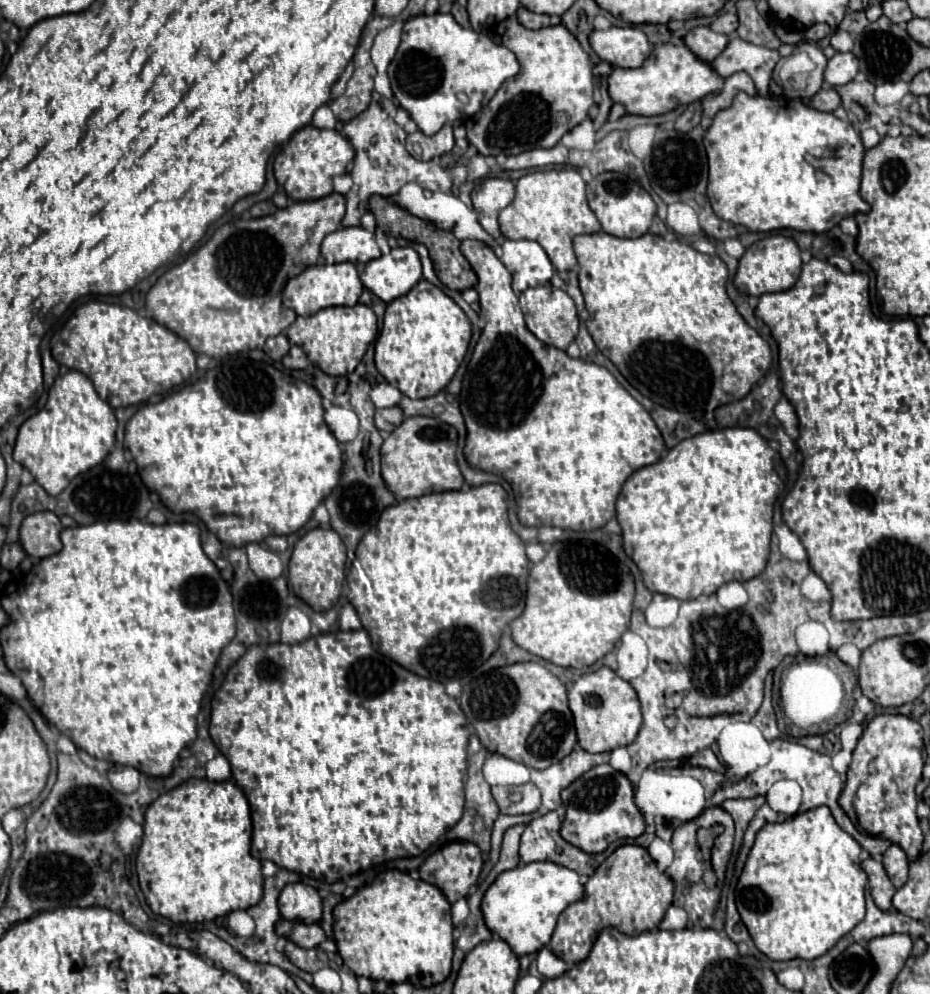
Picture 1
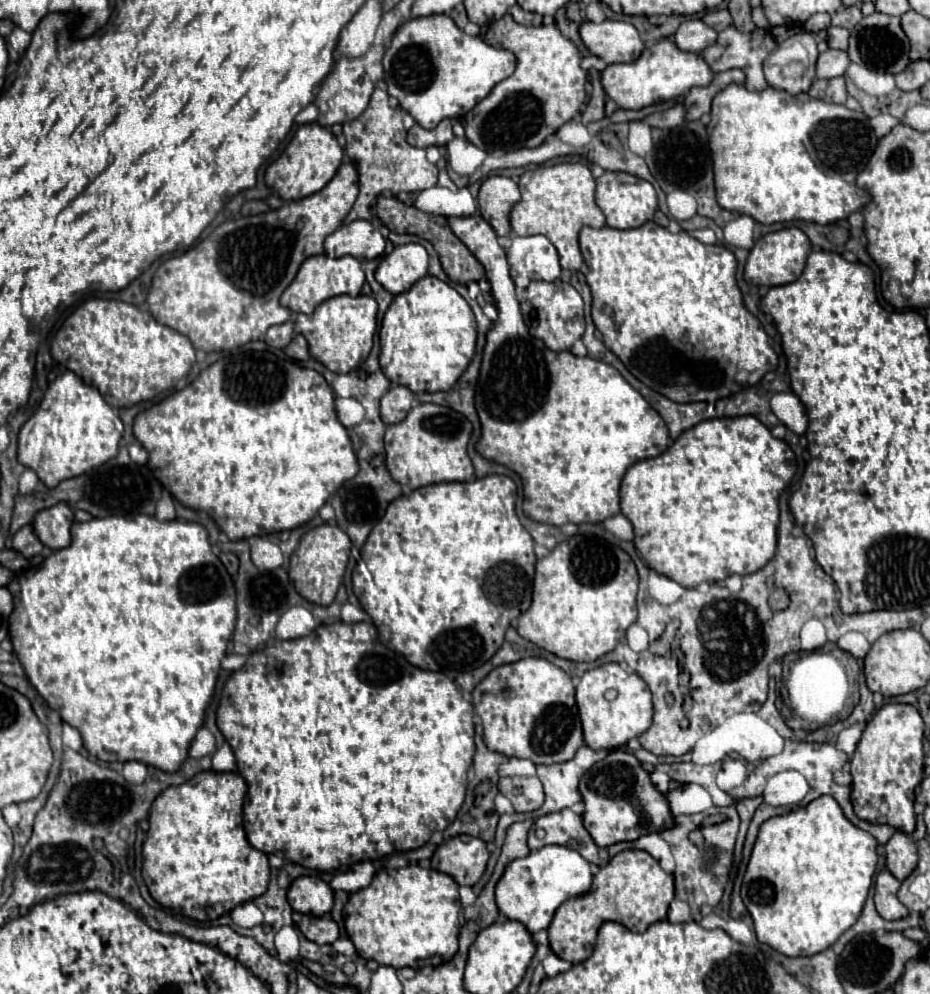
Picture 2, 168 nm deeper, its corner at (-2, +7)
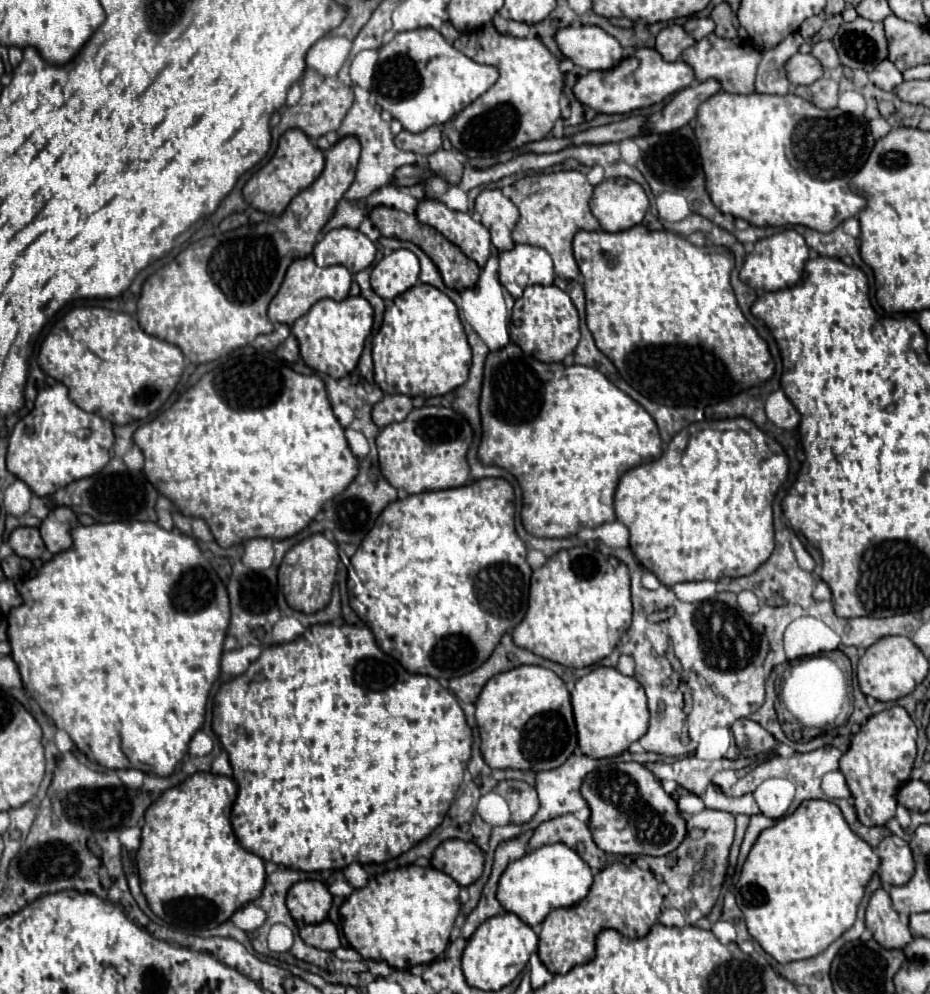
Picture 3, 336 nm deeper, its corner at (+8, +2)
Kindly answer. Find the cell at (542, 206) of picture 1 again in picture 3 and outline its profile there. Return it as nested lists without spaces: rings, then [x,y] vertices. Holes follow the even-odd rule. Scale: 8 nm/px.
[[[562,170],[562,172],[552,172],[552,174],[530,174],[524,176],[520,180],[516,180],[516,184],[512,186],[512,194],[510,200],[518,206],[520,210],[520,220],[512,232],[512,238],[516,244],[530,244],[530,246],[540,246],[544,248],[552,260],[554,260],[554,272],[564,278],[564,280],[576,280],[576,276],[580,274],[578,264],[574,260],[572,254],[572,238],[578,230],[598,230],[600,222],[592,216],[590,212],[590,196],[592,196],[592,186],[588,184],[586,176],[578,170]]]

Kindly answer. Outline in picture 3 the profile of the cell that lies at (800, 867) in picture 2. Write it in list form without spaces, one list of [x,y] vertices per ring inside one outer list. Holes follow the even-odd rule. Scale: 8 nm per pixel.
[[[806,800],[794,814],[784,816],[772,828],[764,830],[752,846],[740,880],[736,900],[744,914],[750,936],[780,964],[812,958],[838,940],[856,920],[872,874],[880,868],[874,848],[850,830],[840,808],[830,800]]]

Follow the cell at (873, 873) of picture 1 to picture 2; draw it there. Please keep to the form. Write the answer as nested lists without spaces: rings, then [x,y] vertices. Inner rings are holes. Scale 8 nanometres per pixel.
[[[882,869],[878,873],[874,887],[876,887],[876,893],[874,893],[876,909],[884,919],[900,919],[908,915],[908,909],[896,897],[896,891],[900,889],[900,881],[892,877],[888,869]]]

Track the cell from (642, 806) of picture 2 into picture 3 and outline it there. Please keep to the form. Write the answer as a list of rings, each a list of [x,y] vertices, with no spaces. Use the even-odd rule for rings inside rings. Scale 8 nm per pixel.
[[[610,762],[596,772],[588,774],[582,784],[582,796],[590,804],[592,816],[590,816],[590,830],[594,836],[594,842],[600,850],[610,854],[646,854],[646,856],[664,856],[674,852],[678,844],[686,836],[686,820],[682,814],[678,814],[676,800],[664,792],[660,780],[638,762]]]

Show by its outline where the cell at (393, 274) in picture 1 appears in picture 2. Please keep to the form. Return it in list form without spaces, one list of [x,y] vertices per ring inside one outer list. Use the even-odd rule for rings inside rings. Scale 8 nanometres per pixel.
[[[406,243],[392,249],[390,255],[380,259],[380,267],[376,269],[376,281],[386,289],[392,291],[392,295],[408,291],[420,277],[428,273],[428,253],[420,243]]]

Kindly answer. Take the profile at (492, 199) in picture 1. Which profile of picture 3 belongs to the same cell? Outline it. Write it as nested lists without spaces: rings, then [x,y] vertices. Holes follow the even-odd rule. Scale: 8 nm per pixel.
[[[482,190],[480,196],[476,198],[476,212],[480,214],[480,222],[488,228],[490,236],[492,236],[492,244],[502,252],[502,250],[510,250],[514,248],[514,240],[512,240],[512,230],[514,224],[518,222],[518,208],[512,204],[510,198],[506,198],[500,190]]]

